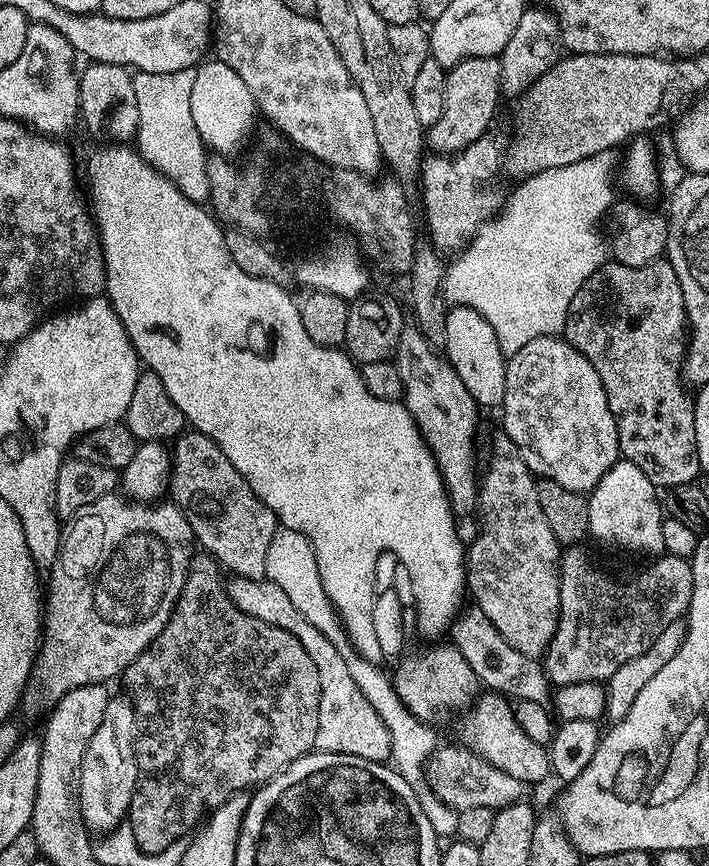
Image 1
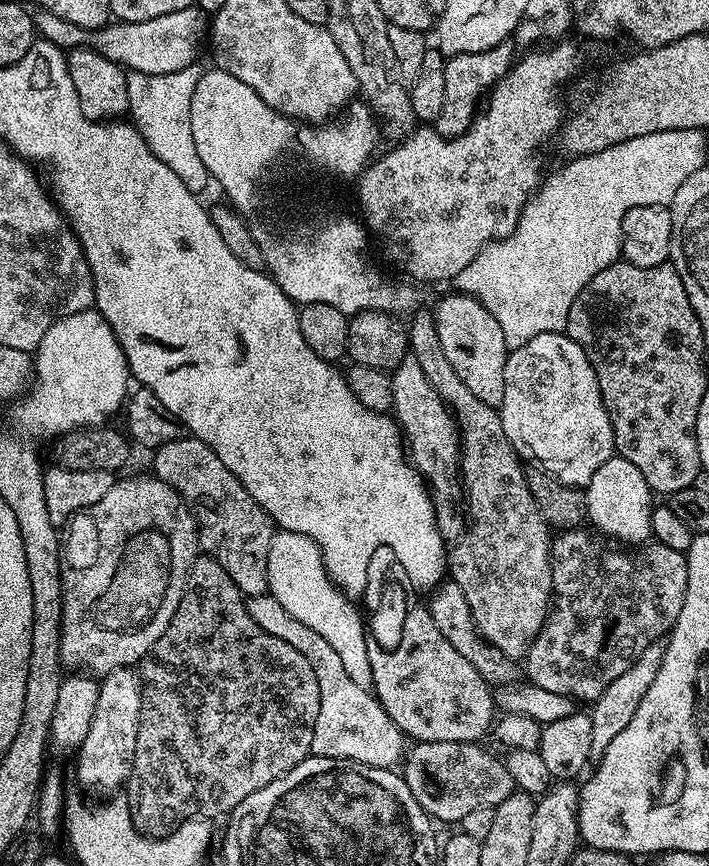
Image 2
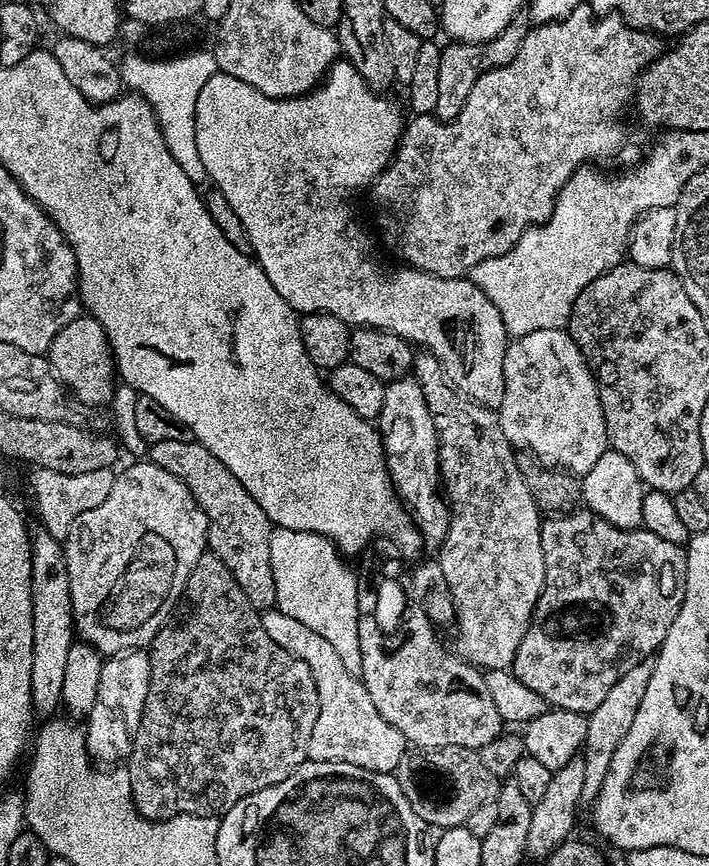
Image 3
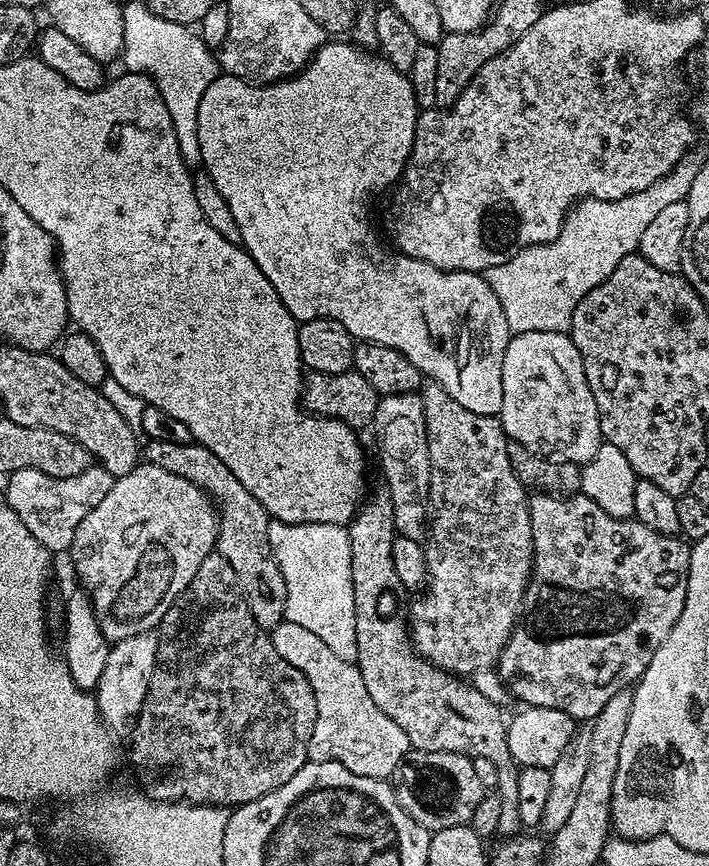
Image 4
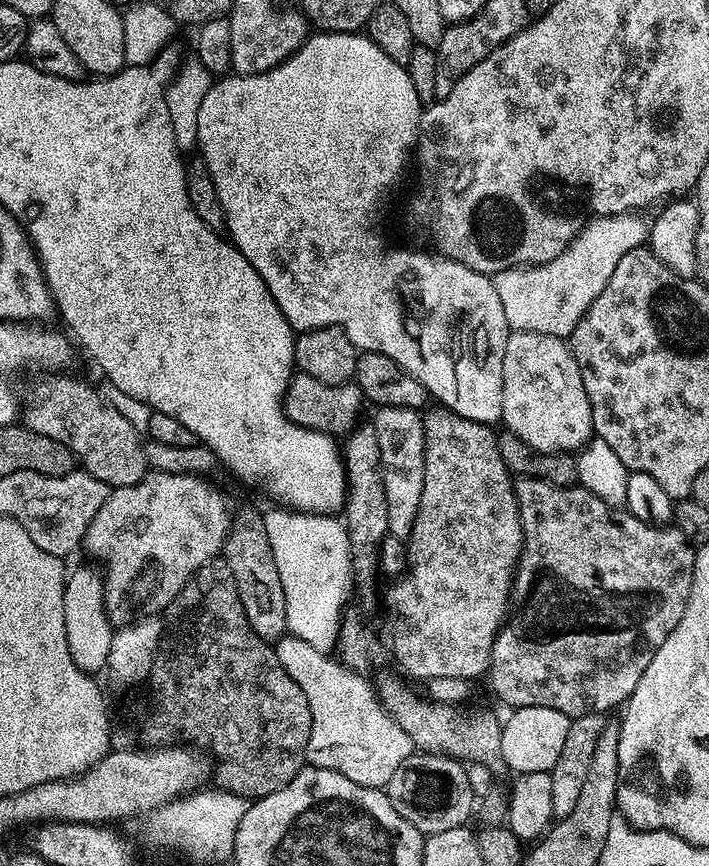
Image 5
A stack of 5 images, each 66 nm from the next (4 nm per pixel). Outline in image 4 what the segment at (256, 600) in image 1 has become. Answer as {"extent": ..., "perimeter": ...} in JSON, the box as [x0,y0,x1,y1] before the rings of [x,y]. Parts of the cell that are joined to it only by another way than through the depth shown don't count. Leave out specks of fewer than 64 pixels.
{"extent":[270,619,410,780],"perimeter":[[[283,619],[278,626],[270,629],[270,635],[274,642],[274,650],[278,650],[278,654],[282,654],[286,662],[290,662],[290,666],[302,670],[302,674],[306,674],[306,682],[310,682],[314,690],[316,721],[308,747],[309,761],[338,762],[346,766],[346,770],[354,770],[354,774],[362,774],[366,778],[382,780],[391,777],[408,755],[410,745],[406,734],[402,734],[402,726],[386,718],[386,714],[382,714],[382,710],[374,706],[374,698],[370,698],[370,693],[366,691],[366,682],[362,682],[362,674],[355,663],[338,658],[338,654],[334,654],[334,650],[330,650],[330,646],[326,646],[322,638],[318,638],[311,630],[306,630],[306,626],[298,626],[298,622]]]}

